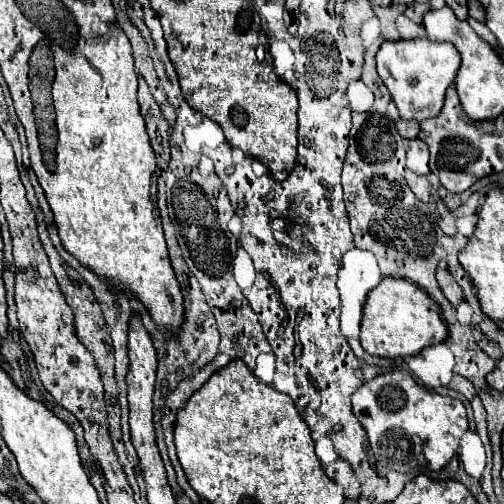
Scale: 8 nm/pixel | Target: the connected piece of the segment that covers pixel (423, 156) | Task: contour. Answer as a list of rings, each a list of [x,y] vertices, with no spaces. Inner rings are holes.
[[[412,139],[410,149],[408,149],[408,167],[416,175],[428,175],[428,149],[422,145],[422,139]]]

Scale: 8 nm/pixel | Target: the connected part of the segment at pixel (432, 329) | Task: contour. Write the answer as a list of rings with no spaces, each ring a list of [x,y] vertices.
[[[382,279],[378,287],[368,293],[360,329],[360,341],[366,353],[378,357],[408,357],[418,355],[424,347],[442,343],[448,329],[440,315],[440,305],[418,285],[404,279]]]

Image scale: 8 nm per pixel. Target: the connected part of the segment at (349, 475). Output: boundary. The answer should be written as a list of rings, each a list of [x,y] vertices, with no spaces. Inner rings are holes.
[[[336,459],[330,465],[326,465],[326,473],[330,473],[332,479],[344,489],[344,497],[356,499],[360,495],[358,479],[354,477],[354,471],[342,459]]]

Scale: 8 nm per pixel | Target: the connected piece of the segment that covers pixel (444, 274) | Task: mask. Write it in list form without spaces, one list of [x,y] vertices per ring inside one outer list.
[[[438,267],[438,283],[440,283],[440,289],[442,289],[442,293],[446,295],[446,299],[448,299],[454,307],[458,307],[458,303],[464,299],[464,295],[462,295],[460,285],[458,285],[458,283],[454,281],[454,277],[450,275],[450,271]]]

